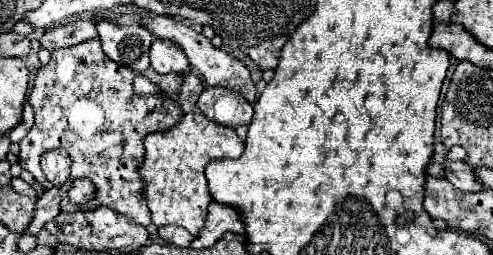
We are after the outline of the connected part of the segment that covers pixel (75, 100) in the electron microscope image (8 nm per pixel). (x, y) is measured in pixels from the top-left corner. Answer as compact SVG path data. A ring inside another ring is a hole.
M98 39L54 51L50 63L38 69L34 87L30 89L30 103L34 107L36 121L28 135L20 141L22 169L30 171L44 189L50 189L52 183L40 169L40 157L54 147L64 147L72 159L72 175L58 187L62 195L62 213L72 213L82 207L68 199L68 191L76 179L86 177L96 187L96 197L84 203L84 207L92 209L94 205L106 205L148 227L152 223L150 211L146 207L146 199L142 199L142 179L138 179L138 167L144 159L142 143L146 135L166 131L182 119L184 113L176 101L182 79L184 75L160 75L152 67L146 71L122 67L106 59ZM138 75L160 85L164 93L136 95L132 81Z

